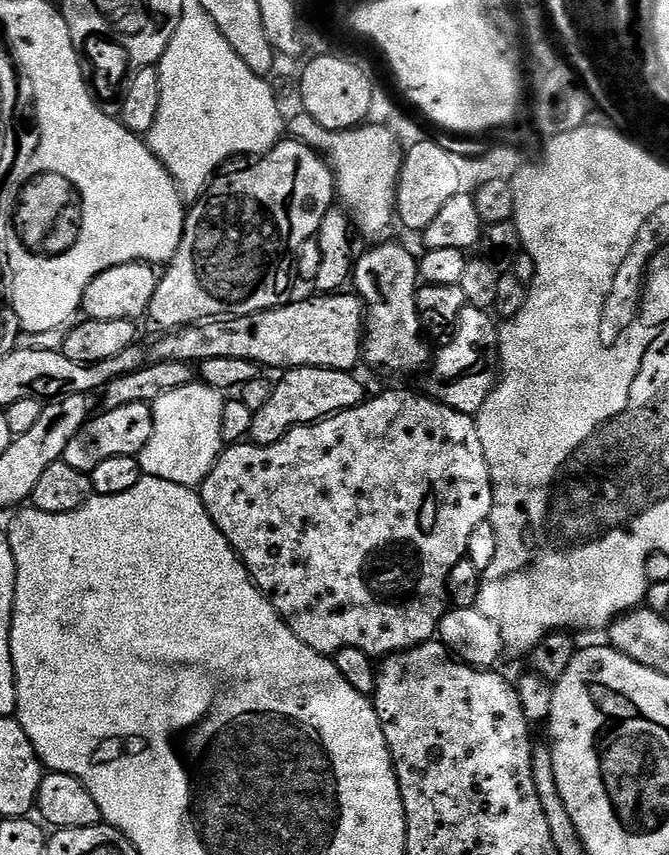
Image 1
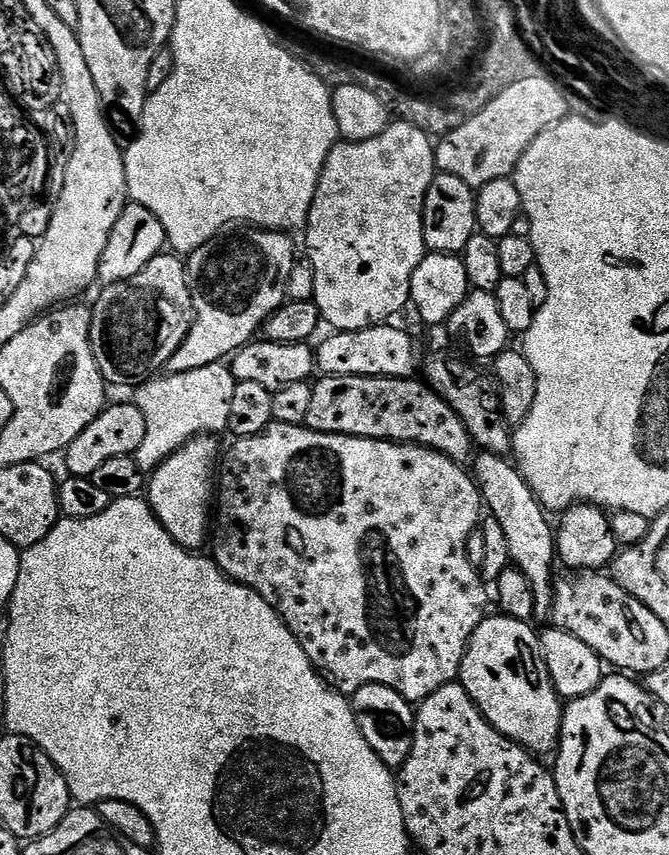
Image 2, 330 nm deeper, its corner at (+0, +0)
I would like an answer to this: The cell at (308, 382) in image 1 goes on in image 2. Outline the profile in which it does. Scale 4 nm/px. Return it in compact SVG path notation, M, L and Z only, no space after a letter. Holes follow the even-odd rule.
M325 376L312 384L314 399L306 414L306 427L315 432L357 436L367 440L391 440L433 448L464 466L473 459L474 441L462 418L420 378L399 376Z

